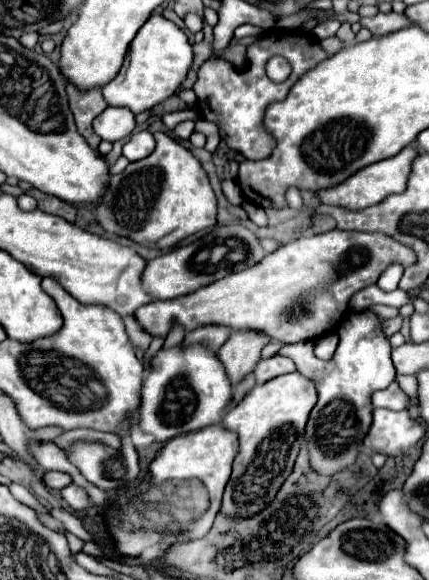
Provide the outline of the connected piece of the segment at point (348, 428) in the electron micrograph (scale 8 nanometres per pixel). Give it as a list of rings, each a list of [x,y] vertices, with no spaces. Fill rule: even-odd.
[[[373,311],[351,313],[339,325],[339,345],[329,361],[321,361],[313,355],[313,340],[295,345],[283,345],[281,355],[295,361],[297,371],[311,379],[317,387],[317,403],[307,421],[307,449],[309,461],[317,473],[333,475],[357,459],[357,447],[361,445],[371,425],[371,393],[385,389],[395,379],[395,367],[391,363],[391,345],[383,333],[383,321]]]

